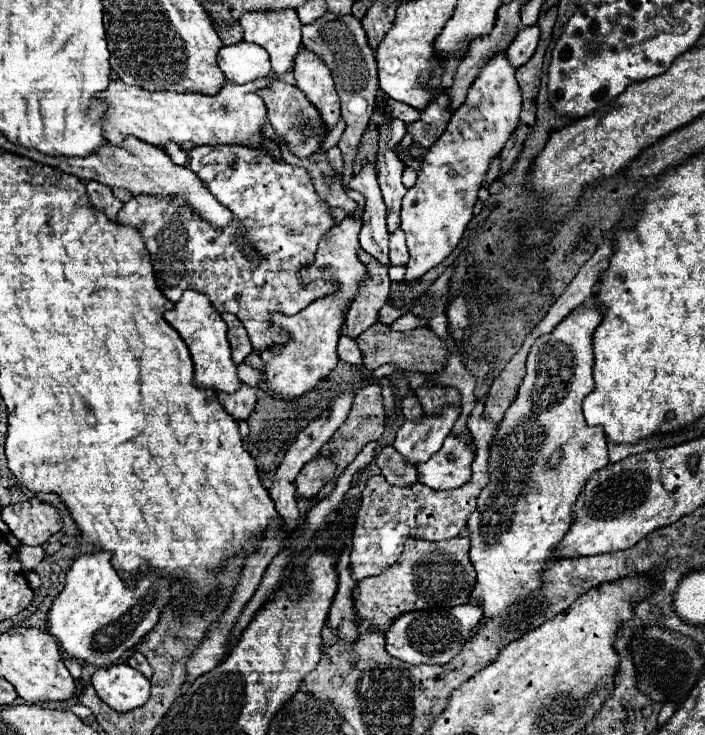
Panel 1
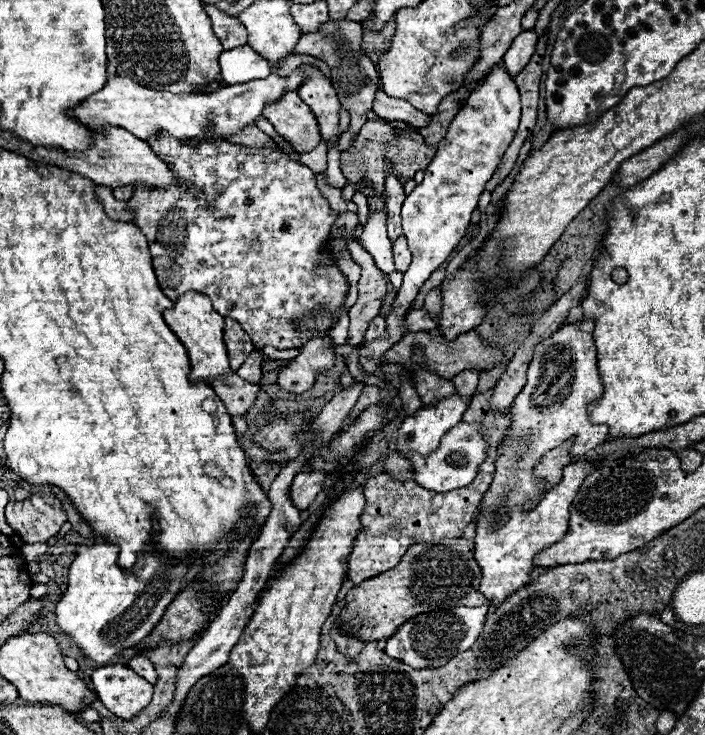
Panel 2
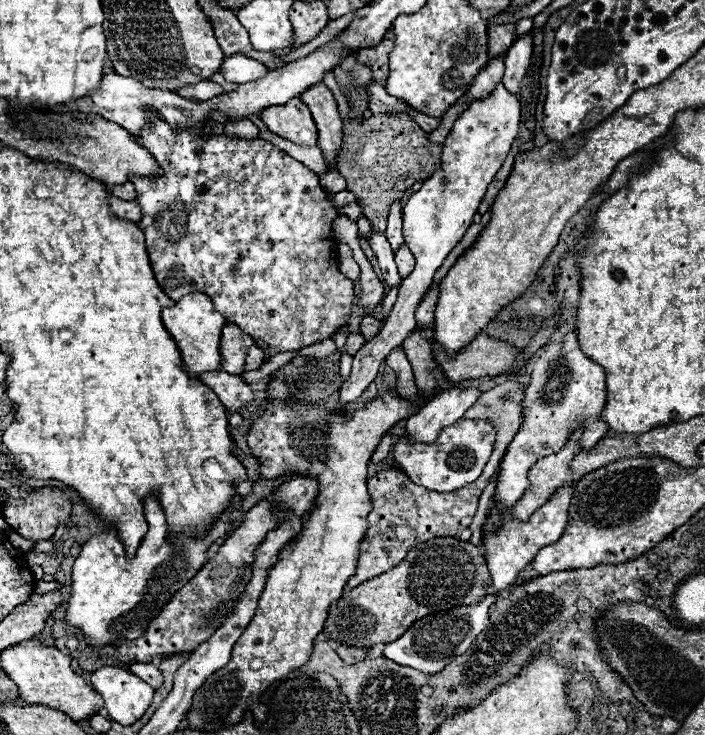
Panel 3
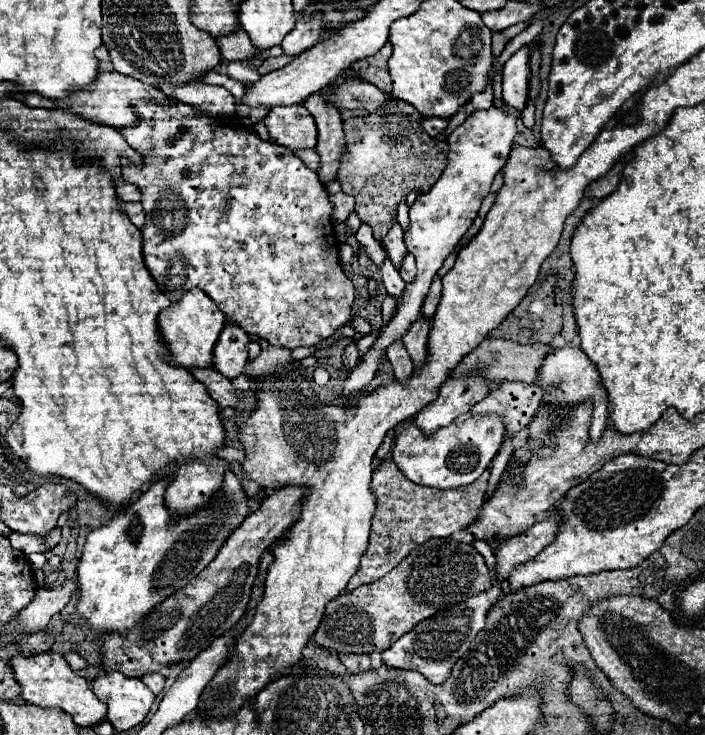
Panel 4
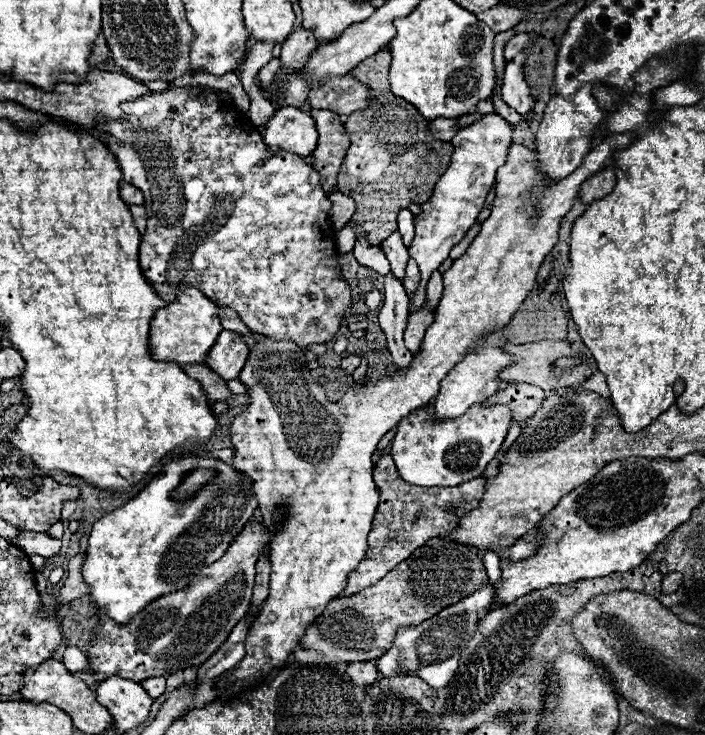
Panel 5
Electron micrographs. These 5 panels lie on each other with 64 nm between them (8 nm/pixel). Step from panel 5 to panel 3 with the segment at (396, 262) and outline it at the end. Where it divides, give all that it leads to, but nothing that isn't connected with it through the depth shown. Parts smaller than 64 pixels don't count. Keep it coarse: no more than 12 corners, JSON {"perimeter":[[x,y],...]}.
{"perimeter":[[400,200],[390,206],[386,238],[396,250],[402,240]]}

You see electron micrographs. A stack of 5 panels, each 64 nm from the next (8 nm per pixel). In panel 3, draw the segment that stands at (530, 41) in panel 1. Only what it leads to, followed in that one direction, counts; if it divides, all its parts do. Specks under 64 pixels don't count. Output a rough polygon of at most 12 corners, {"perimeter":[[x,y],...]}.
{"perimeter":[[520,34],[506,52],[504,86],[520,96],[532,60],[532,34]]}

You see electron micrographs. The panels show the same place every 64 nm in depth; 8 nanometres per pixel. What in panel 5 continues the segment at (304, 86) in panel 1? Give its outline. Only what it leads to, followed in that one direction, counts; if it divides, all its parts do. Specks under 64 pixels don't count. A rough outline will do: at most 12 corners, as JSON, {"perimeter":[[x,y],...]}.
{"perimeter":[[310,110],[318,128],[314,168],[326,192],[336,186],[348,136],[336,112]]}

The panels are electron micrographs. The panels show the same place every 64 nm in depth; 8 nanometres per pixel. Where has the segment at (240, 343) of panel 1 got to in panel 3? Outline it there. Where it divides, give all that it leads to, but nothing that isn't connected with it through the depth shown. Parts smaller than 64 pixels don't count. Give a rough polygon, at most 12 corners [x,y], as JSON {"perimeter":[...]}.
{"perimeter":[[236,324],[222,328],[224,372],[242,374],[254,340]]}

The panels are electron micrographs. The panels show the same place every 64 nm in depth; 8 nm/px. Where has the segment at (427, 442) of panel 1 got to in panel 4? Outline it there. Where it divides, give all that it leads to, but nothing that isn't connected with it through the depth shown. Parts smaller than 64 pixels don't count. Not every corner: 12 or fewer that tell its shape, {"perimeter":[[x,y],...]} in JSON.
{"perimeter":[[448,378],[414,416],[426,436],[488,396],[490,380]]}

